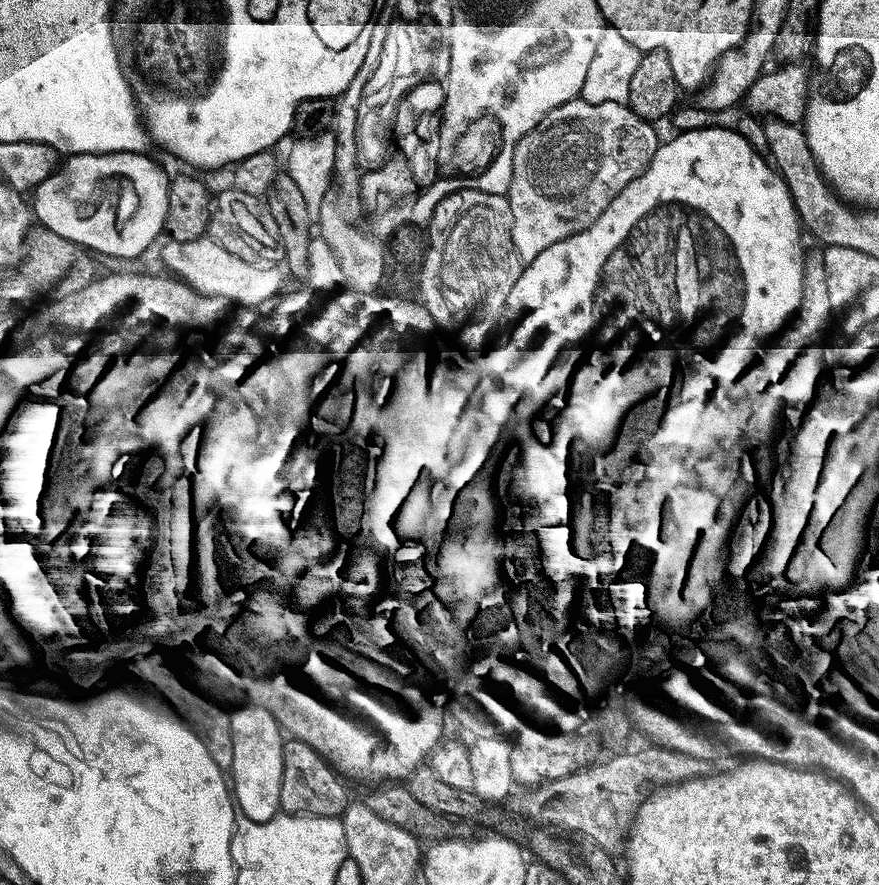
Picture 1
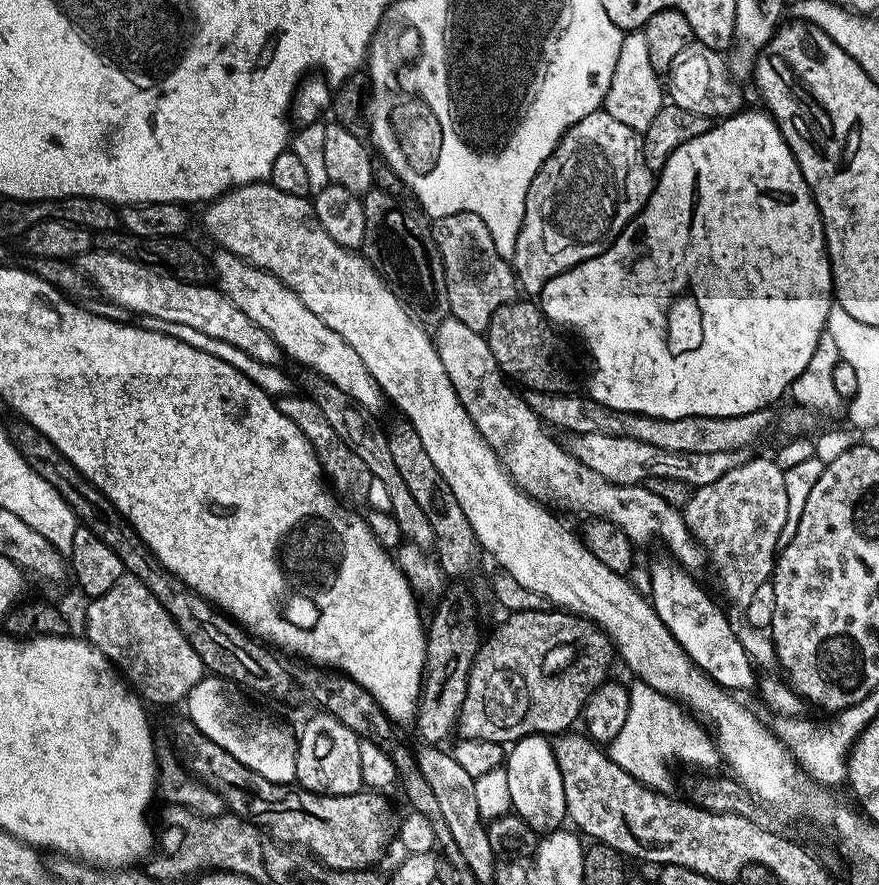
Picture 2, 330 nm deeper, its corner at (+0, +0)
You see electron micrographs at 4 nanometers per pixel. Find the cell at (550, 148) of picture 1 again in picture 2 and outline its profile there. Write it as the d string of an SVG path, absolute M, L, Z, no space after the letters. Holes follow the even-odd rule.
M603 110L574 122L534 174L526 194L522 226L510 261L523 295L539 297L550 278L607 250L620 231L644 211L653 187L654 173L646 166L641 133Z

